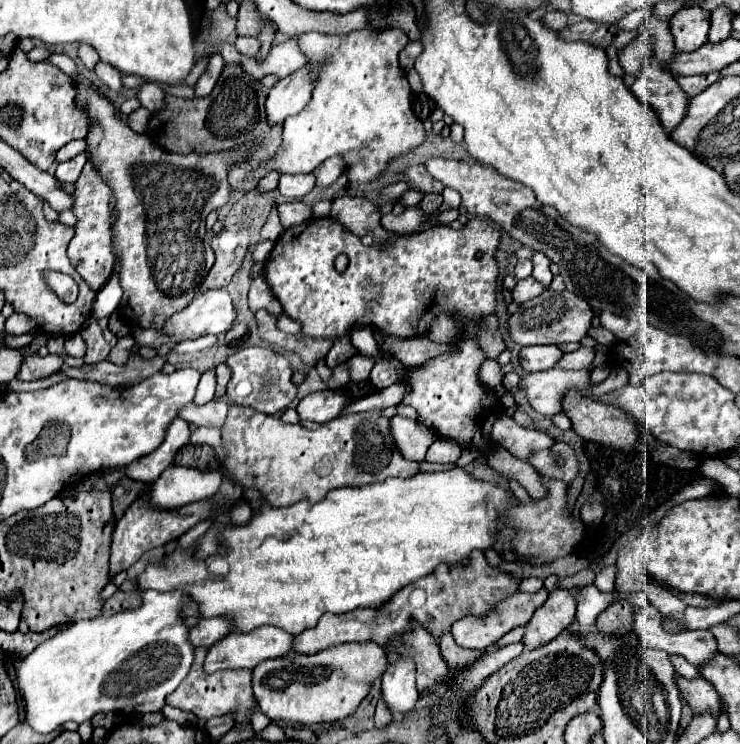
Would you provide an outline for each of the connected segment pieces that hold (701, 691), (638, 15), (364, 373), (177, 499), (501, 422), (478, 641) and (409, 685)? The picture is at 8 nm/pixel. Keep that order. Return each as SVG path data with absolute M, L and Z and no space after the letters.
M677 675L677 687L681 691L681 697L691 705L693 713L701 713L707 707L713 711L715 717L719 717L719 695L707 679L703 677L685 679Z
M631 11L629 15L625 15L617 25L621 27L621 29L629 29L629 31L635 31L641 23L645 21L645 15L641 13L641 11Z
M363 355L351 357L351 359L347 361L351 381L358 383L368 380L373 363L375 363L375 361L373 361L371 357L363 357Z
M169 467L161 473L161 477L153 483L151 501L157 507L175 509L181 505L189 505L195 501L209 499L217 493L221 485L219 471L197 471L189 467Z
M501 415L493 423L491 439L495 443L503 445L513 457L517 457L521 461L527 461L533 451L553 447L553 439L549 435L535 431L535 429L525 429L507 415Z
M541 589L537 593L517 593L517 595L511 595L509 599L505 599L505 603L499 603L497 607L493 607L493 611L489 611L489 615L479 615L479 617L477 615L465 615L463 619L459 619L451 627L451 635L465 649L477 649L477 651L479 649L487 649L487 647L495 645L513 627L527 625L529 619L533 617L535 609L539 609L547 601L547 595L549 593L545 589Z
M399 657L395 663L387 665L387 669L383 673L383 699L393 713L409 713L415 709L419 691L415 687L415 663L411 659Z

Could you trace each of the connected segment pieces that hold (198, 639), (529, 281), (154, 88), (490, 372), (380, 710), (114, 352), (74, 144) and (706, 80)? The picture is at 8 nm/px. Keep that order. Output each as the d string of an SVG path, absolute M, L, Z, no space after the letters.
M199 619L195 627L189 629L189 643L193 647L211 647L217 639L223 639L231 631L231 623L227 619Z
M533 277L519 279L515 289L513 289L513 301L521 305L521 303L525 303L525 301L529 301L529 299L541 295L541 293L543 293L543 285L537 283Z
M145 83L139 87L139 101L151 113L161 111L165 107L165 91L155 83Z
M485 361L481 367L479 367L479 379L483 381L483 383L487 383L489 387L497 387L497 385L501 385L501 379L503 379L503 375L501 375L501 367L497 365L497 361Z
M382 698L378 700L376 705L374 720L376 728L383 728L387 726L392 720L392 714L386 707Z
M131 335L121 337L121 339L117 341L117 345L111 349L111 353L109 353L107 359L109 359L111 363L115 363L115 365L123 365L123 363L129 359L129 353L131 353L133 345L135 345L135 339L133 339Z
M71 141L71 143L67 143L65 147L59 149L59 153L57 153L57 163L73 159L73 157L79 155L81 151L83 151L83 141Z
M709 73L709 75L675 77L675 79L681 85L681 89L687 93L687 97L691 99L691 97L699 95L703 89L707 89L711 83L715 83L719 77L721 77L719 73Z

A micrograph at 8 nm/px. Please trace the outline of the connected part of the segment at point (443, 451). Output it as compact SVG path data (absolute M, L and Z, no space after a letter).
M438 439L428 449L425 460L430 463L454 464L463 448L455 442Z

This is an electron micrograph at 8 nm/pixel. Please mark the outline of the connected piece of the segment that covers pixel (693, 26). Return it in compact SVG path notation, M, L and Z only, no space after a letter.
M685 7L683 11L677 11L671 21L669 29L675 41L677 51L695 51L707 41L709 31L709 11L701 7Z

